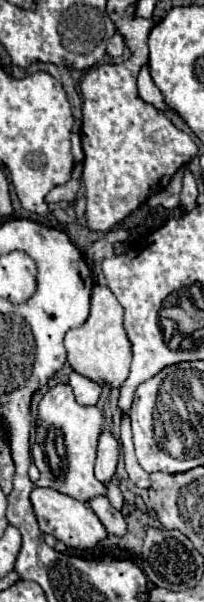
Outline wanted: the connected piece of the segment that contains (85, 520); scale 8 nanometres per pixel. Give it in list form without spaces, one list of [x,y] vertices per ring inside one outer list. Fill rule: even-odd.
[[[34,487],[30,493],[30,501],[32,501],[32,509],[36,513],[42,533],[54,535],[58,541],[64,541],[68,547],[92,551],[102,539],[106,539],[104,525],[98,521],[96,513],[86,503],[76,501],[72,497],[66,497],[64,493],[58,493],[56,489],[46,489],[46,487]]]

